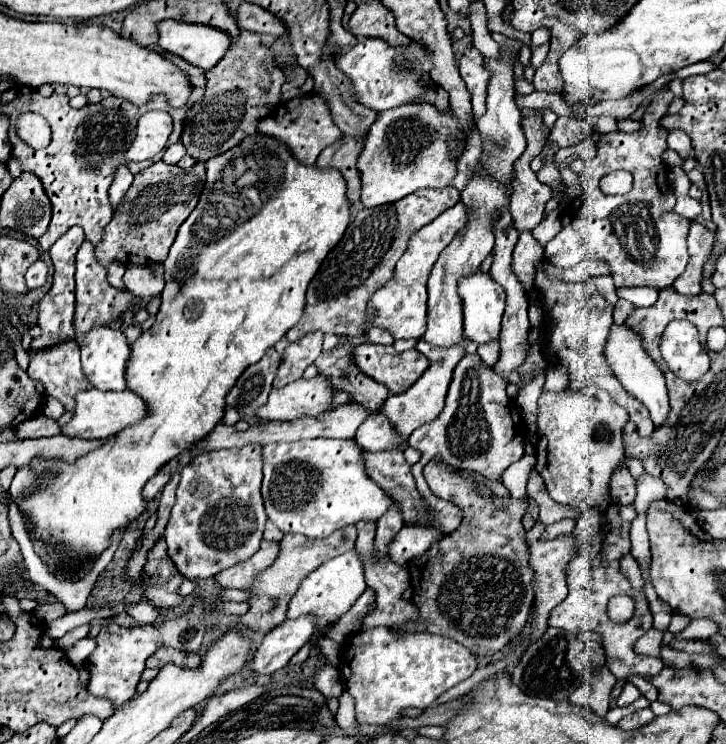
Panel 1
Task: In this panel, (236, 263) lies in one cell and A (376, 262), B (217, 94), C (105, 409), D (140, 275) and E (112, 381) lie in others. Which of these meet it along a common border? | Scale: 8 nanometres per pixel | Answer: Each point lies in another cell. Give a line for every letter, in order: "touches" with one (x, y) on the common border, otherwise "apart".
A: touches (314, 276)
B: touches (231, 148)
C: touches (141, 420)
D: touches (163, 286)
E: touches (126, 367)

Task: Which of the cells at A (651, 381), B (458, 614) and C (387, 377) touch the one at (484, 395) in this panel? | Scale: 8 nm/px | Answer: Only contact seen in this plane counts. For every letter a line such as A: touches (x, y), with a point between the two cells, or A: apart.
A: apart
B: touches (442, 497)
C: apart

